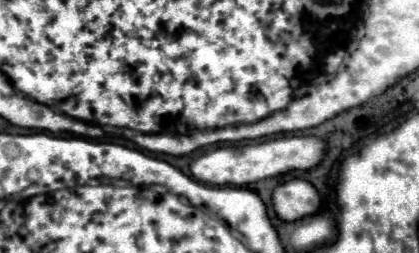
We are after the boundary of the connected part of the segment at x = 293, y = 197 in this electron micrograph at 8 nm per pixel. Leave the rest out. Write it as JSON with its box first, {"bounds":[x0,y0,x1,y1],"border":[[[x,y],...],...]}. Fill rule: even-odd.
{"bounds":[271,178,321,222],"border":[[[293,178],[289,182],[279,184],[271,194],[271,204],[279,220],[295,222],[305,216],[311,216],[319,212],[321,198],[313,184],[307,180]]]}

